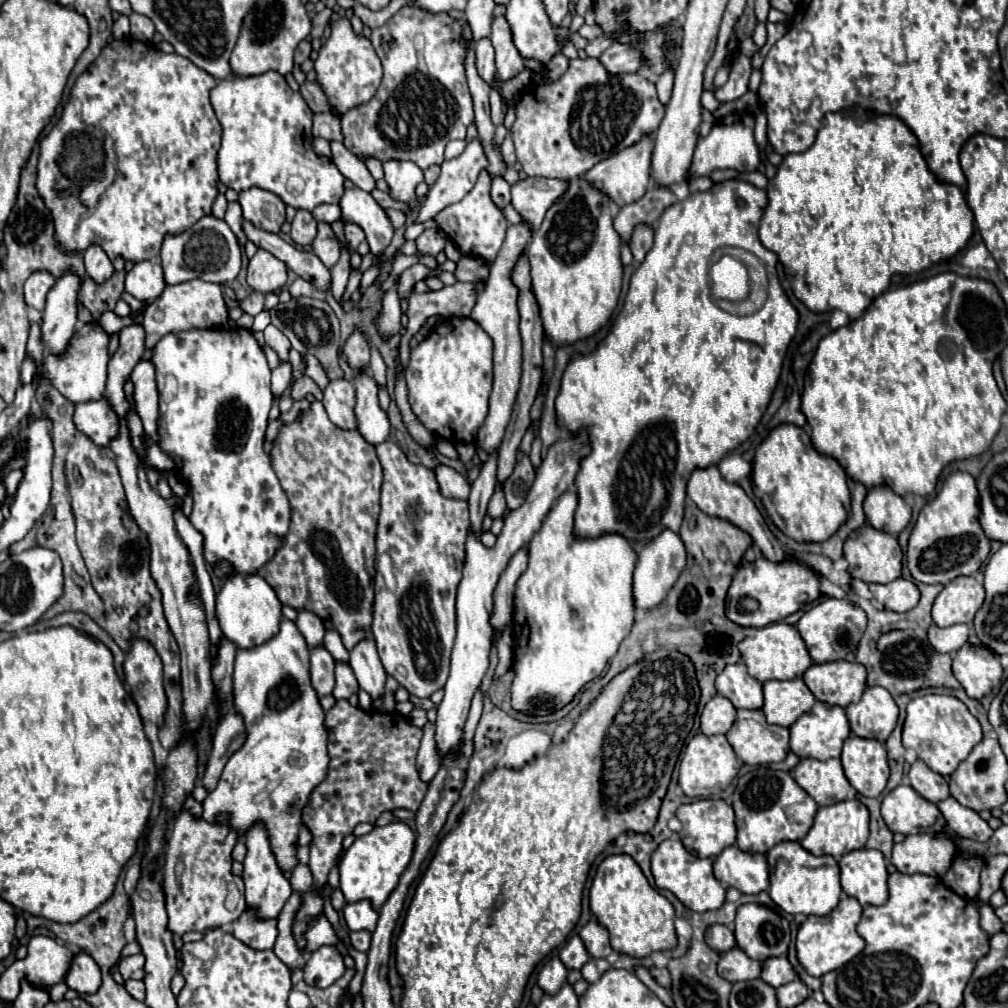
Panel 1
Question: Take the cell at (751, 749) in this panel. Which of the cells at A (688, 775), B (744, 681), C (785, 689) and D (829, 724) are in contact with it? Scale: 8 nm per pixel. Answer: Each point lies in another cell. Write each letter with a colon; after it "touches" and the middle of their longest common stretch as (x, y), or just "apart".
A: touches (732, 749)
B: touches (748, 708)
C: touches (771, 723)
D: touches (789, 739)

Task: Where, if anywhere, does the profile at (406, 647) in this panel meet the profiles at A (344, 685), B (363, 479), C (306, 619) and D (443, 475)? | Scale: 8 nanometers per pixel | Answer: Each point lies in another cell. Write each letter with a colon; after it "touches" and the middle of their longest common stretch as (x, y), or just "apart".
A: apart
B: touches (371, 610)
C: apart
D: touches (441, 491)

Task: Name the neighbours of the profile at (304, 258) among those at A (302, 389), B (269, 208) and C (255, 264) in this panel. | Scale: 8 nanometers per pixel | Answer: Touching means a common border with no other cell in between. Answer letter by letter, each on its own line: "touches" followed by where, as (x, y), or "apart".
A: apart
B: touches (259, 227)
C: touches (276, 257)

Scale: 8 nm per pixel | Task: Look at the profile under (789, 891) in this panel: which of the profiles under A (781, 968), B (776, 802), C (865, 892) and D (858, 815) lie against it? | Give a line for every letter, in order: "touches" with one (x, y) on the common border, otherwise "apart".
A: apart
B: touches (782, 841)
C: touches (839, 876)
D: touches (816, 855)

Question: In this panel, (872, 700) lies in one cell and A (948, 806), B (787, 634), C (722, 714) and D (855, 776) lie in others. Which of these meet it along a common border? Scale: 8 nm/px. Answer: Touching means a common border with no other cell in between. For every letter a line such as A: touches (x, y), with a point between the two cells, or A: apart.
A: apart
B: apart
C: apart
D: touches (867, 738)

